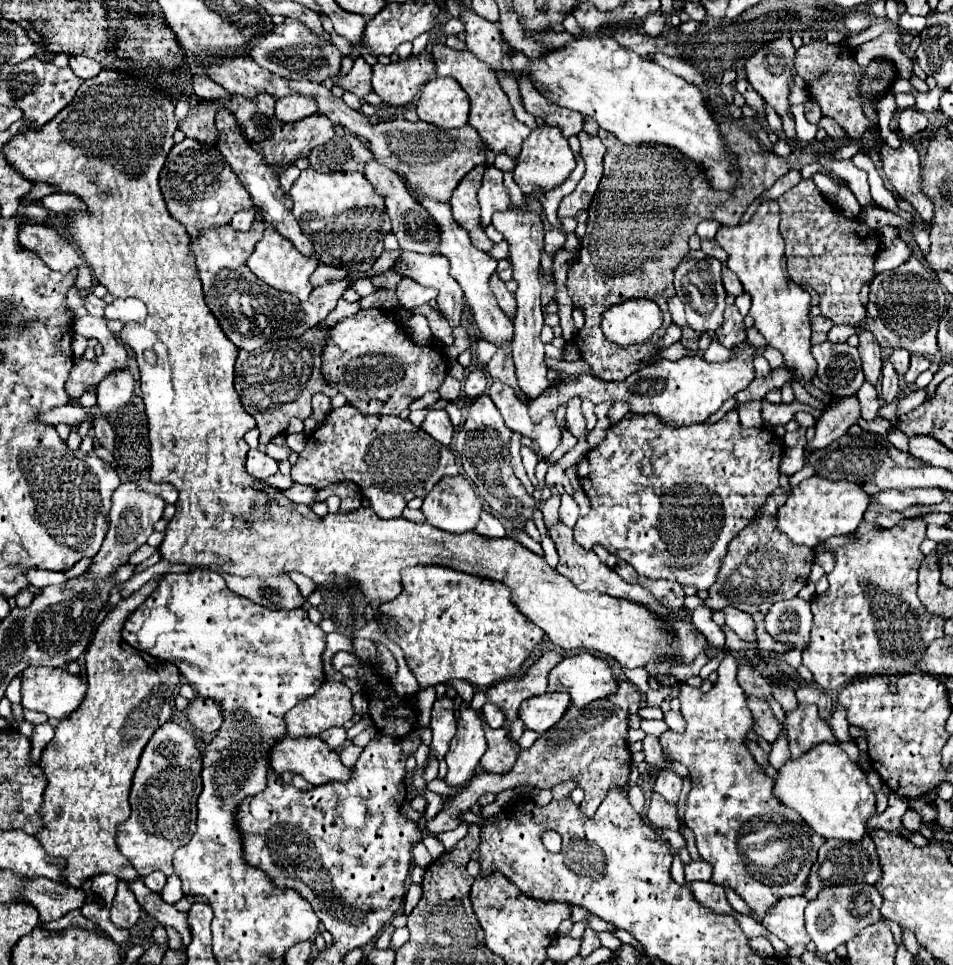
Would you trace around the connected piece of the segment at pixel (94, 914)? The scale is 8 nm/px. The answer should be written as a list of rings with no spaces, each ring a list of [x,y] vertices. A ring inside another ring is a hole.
[[[98,874],[94,878],[88,878],[82,884],[86,902],[80,912],[86,918],[94,920],[116,943],[122,944],[129,940],[130,934],[126,929],[116,928],[110,919],[110,904],[116,894],[116,884],[118,878],[112,874]]]

